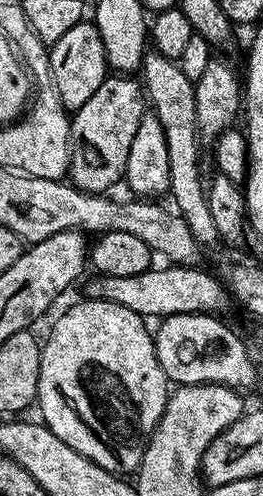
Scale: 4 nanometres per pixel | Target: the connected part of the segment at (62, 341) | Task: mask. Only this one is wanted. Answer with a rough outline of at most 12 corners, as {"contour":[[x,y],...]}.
{"contour":[[82,299],[44,337],[56,439],[137,470],[168,382],[140,314]]}

